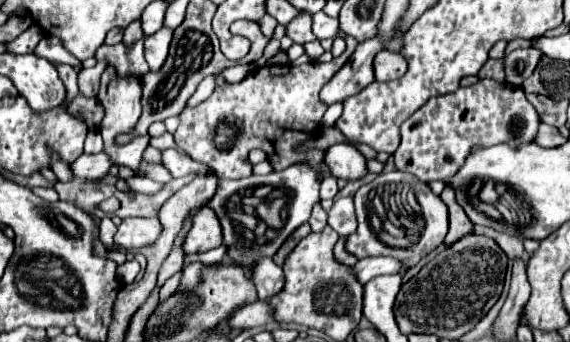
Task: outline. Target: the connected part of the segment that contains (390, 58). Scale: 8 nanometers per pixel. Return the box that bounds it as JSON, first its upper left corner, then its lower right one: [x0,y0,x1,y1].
[374,51,406,81]

